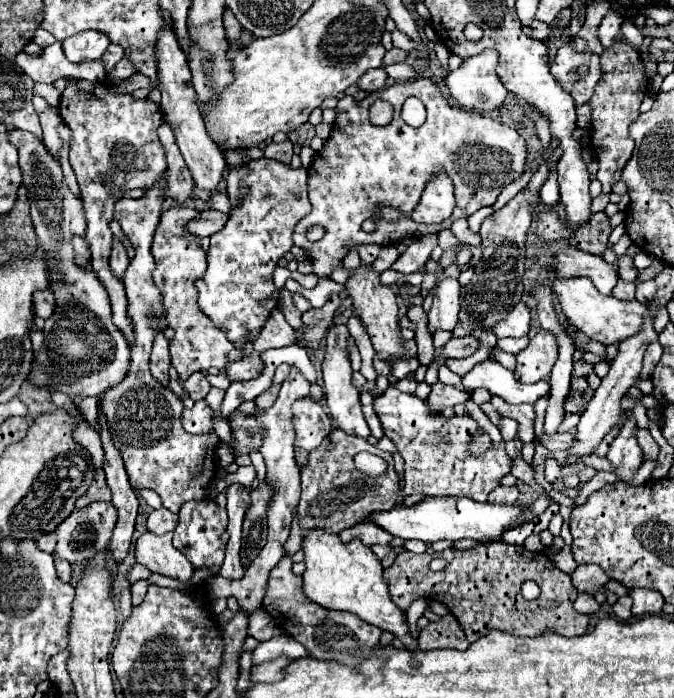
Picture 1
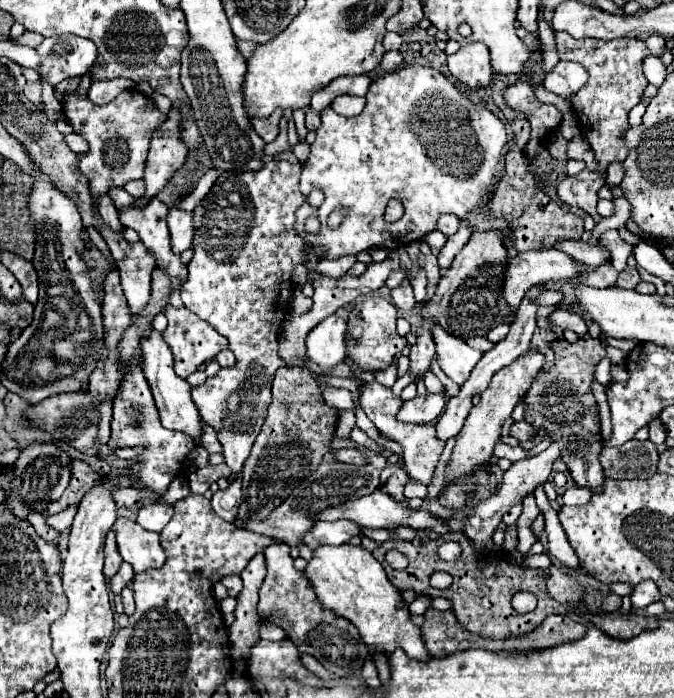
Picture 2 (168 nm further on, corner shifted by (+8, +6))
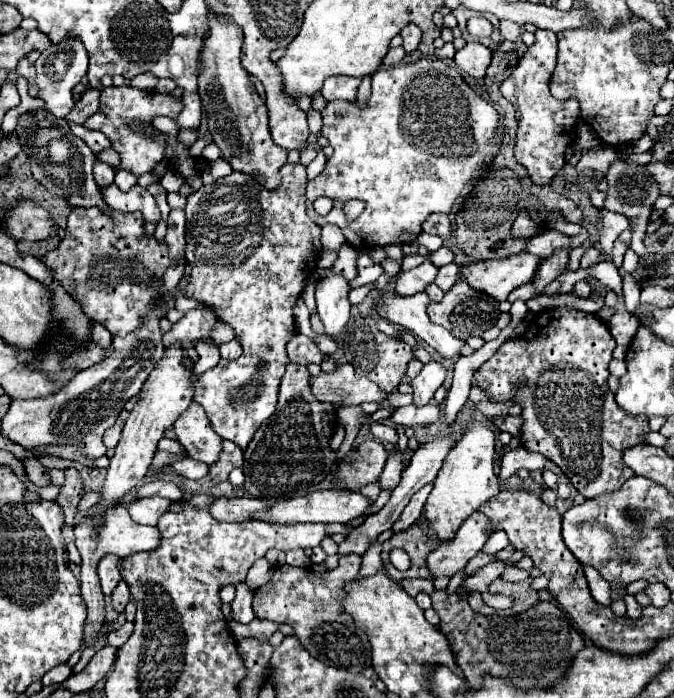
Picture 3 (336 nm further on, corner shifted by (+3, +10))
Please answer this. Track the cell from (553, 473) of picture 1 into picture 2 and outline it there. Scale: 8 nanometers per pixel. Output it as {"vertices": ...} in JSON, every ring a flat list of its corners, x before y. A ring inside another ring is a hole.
{"vertices":[[540,484,534,492,536,496,536,504,546,520,546,552,550,558,554,558,556,562,564,564,566,568,578,568,578,558,572,550,572,546,568,544,568,538,558,522,558,516,556,516,556,510,550,506,548,498,546,498,546,492,544,492,544,484]]}

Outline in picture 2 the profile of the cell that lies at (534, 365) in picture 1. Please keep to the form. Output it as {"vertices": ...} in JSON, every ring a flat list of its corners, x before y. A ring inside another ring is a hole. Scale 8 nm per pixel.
{"vertices":[[530,348,522,356,518,356,512,364,508,364,500,372,496,372,490,386,484,392,480,392,480,402,470,410,470,414,464,422,464,428,458,434,458,442,456,442,452,458,450,458,450,466,448,466,448,472,446,472,448,486,444,488,442,498,440,498,440,502,444,506,456,510,456,508,462,508,466,504,466,498,472,490,470,486,474,484,472,480,466,480,466,478,472,474,472,468,476,464,490,460,494,444,500,438,500,428,502,428,504,420,510,418,514,406,524,398,528,386,534,382,542,364,544,364,544,354,540,350]]}

